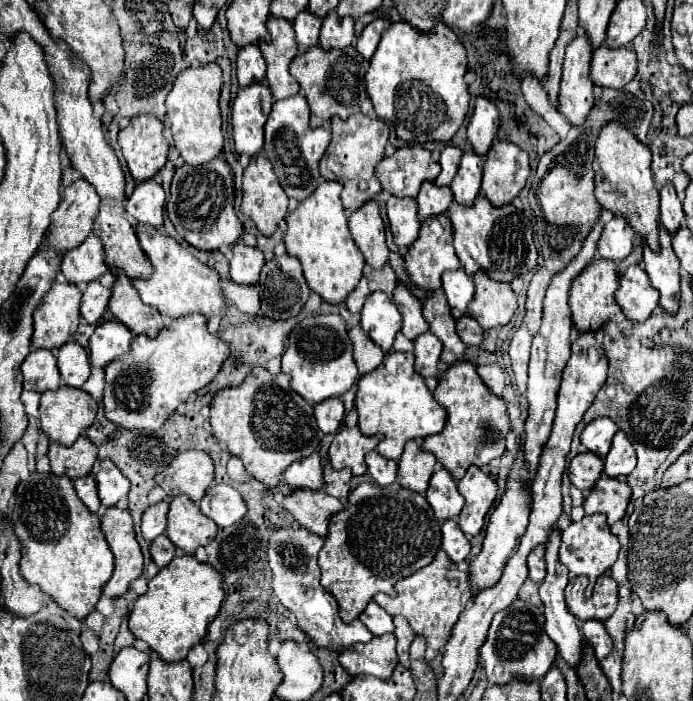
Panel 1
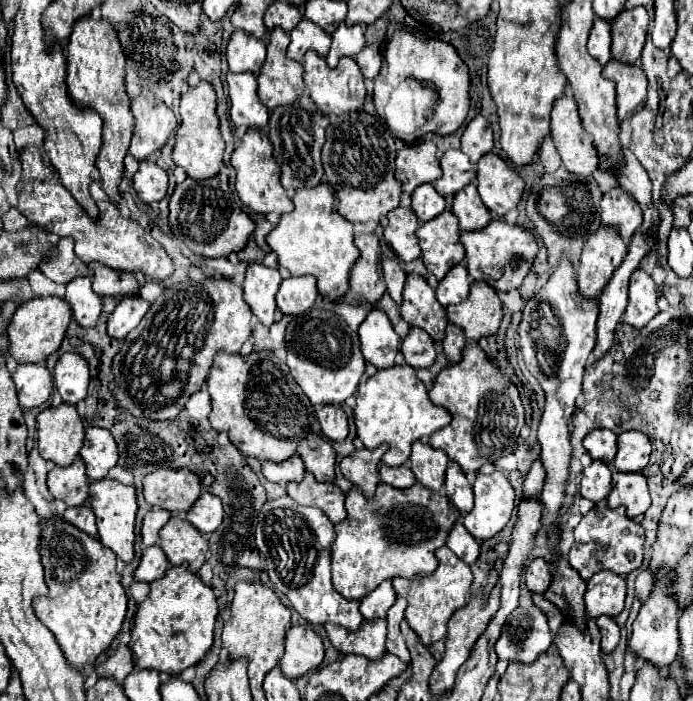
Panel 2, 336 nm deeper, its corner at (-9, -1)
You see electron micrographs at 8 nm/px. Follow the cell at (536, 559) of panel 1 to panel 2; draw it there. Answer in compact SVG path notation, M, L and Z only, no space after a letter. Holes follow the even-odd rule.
M535 558L525 570L525 586L531 592L543 594L551 584L551 572L549 572L549 562L545 558Z

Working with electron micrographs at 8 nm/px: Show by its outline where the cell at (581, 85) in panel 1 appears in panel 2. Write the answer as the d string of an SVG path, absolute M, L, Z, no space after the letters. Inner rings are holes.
M567 94L553 104L551 138L569 172L585 178L597 168L599 160L593 138L581 126L575 98Z

